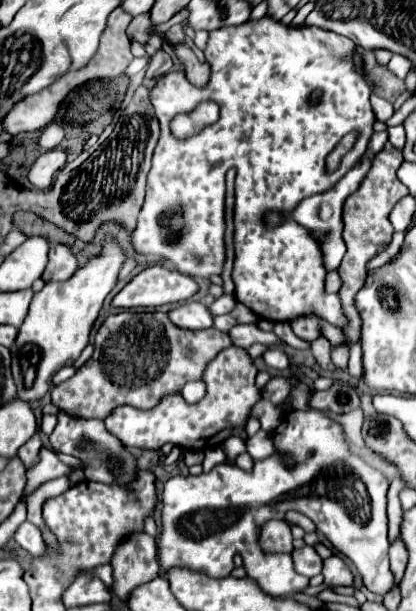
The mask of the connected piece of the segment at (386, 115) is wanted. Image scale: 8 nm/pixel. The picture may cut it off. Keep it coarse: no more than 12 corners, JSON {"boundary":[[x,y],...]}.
{"boundary":[[370,97],[376,121],[386,121],[394,113],[392,103]]}

